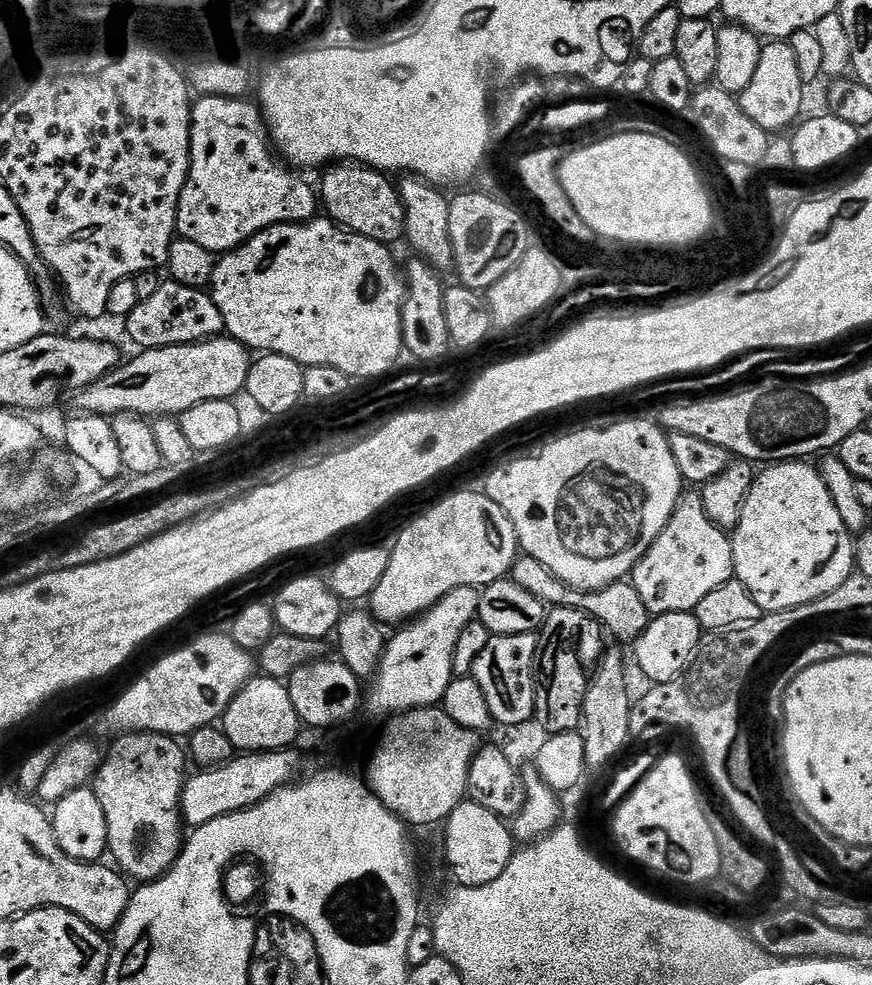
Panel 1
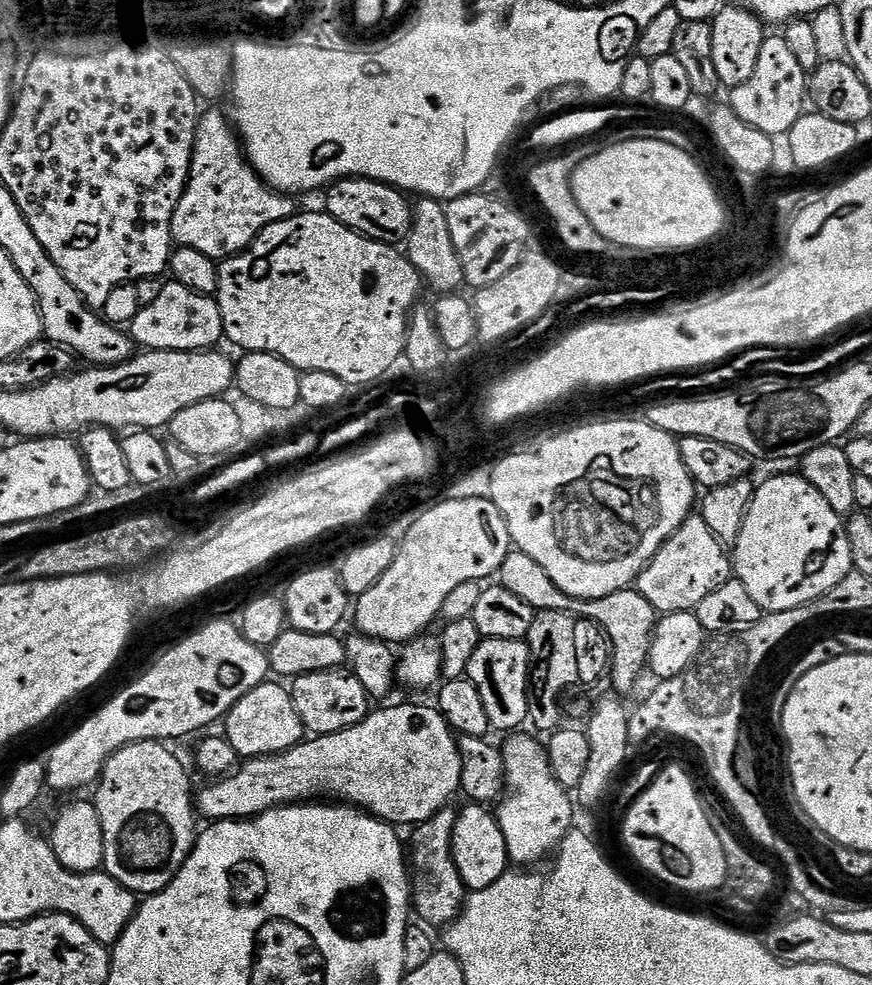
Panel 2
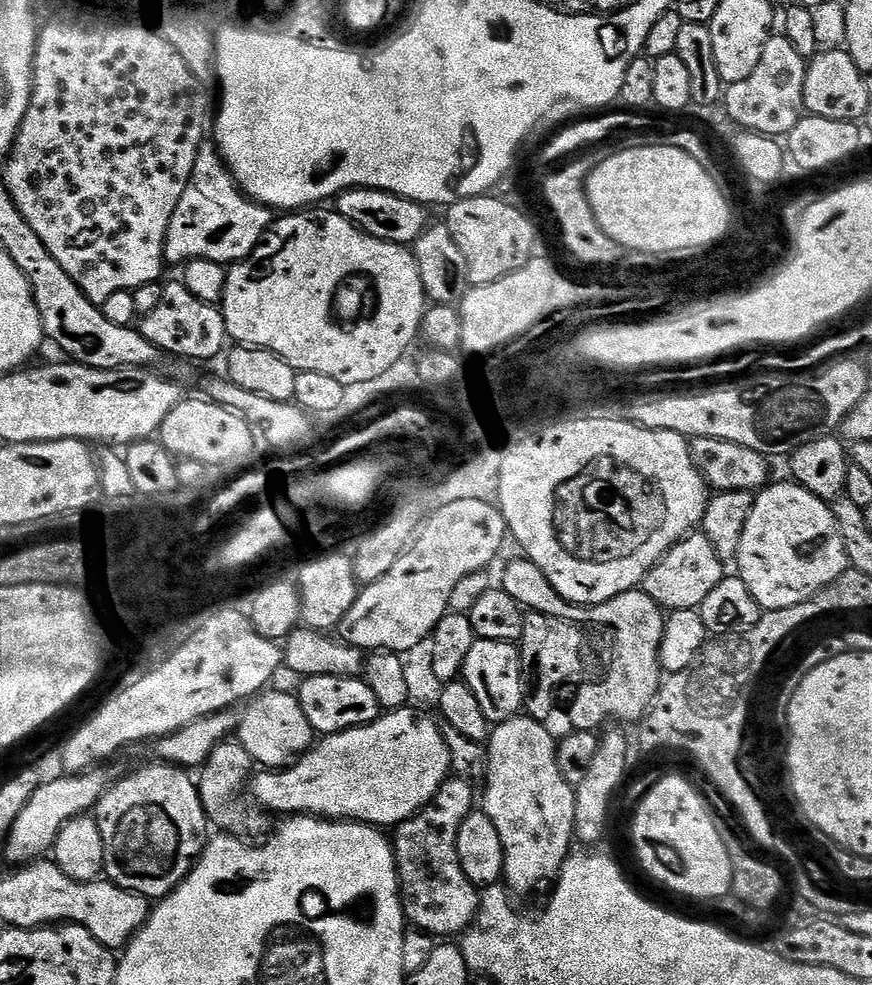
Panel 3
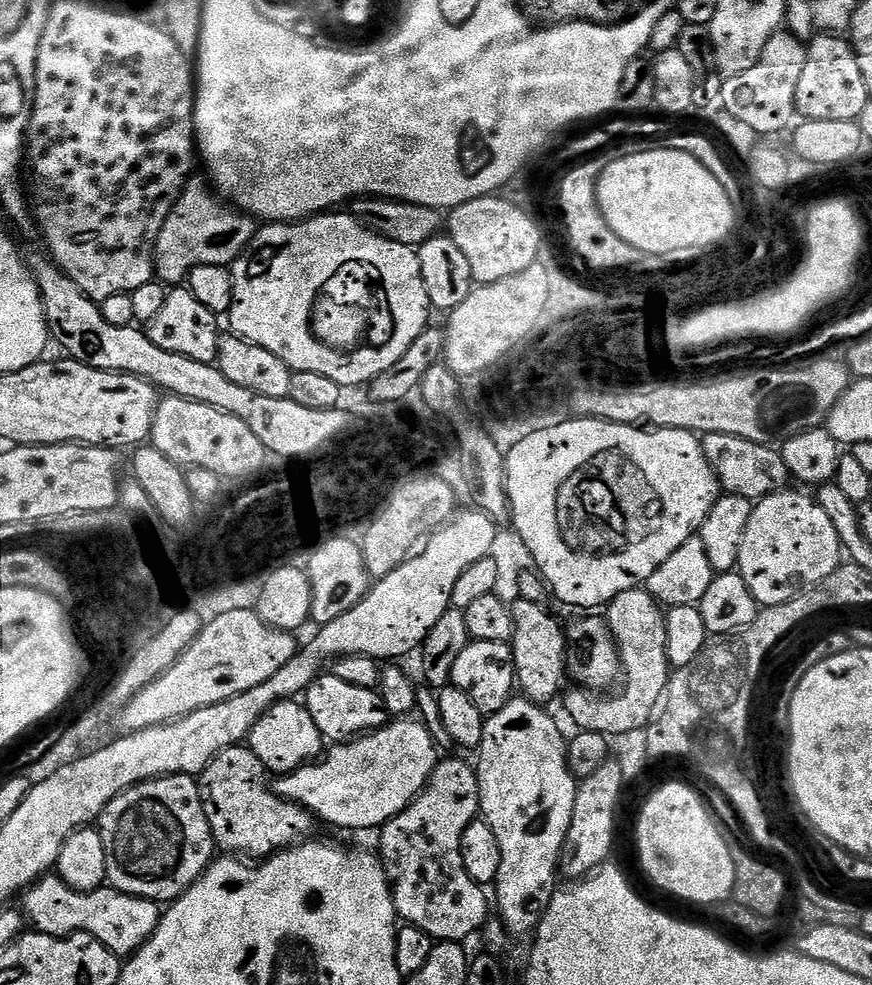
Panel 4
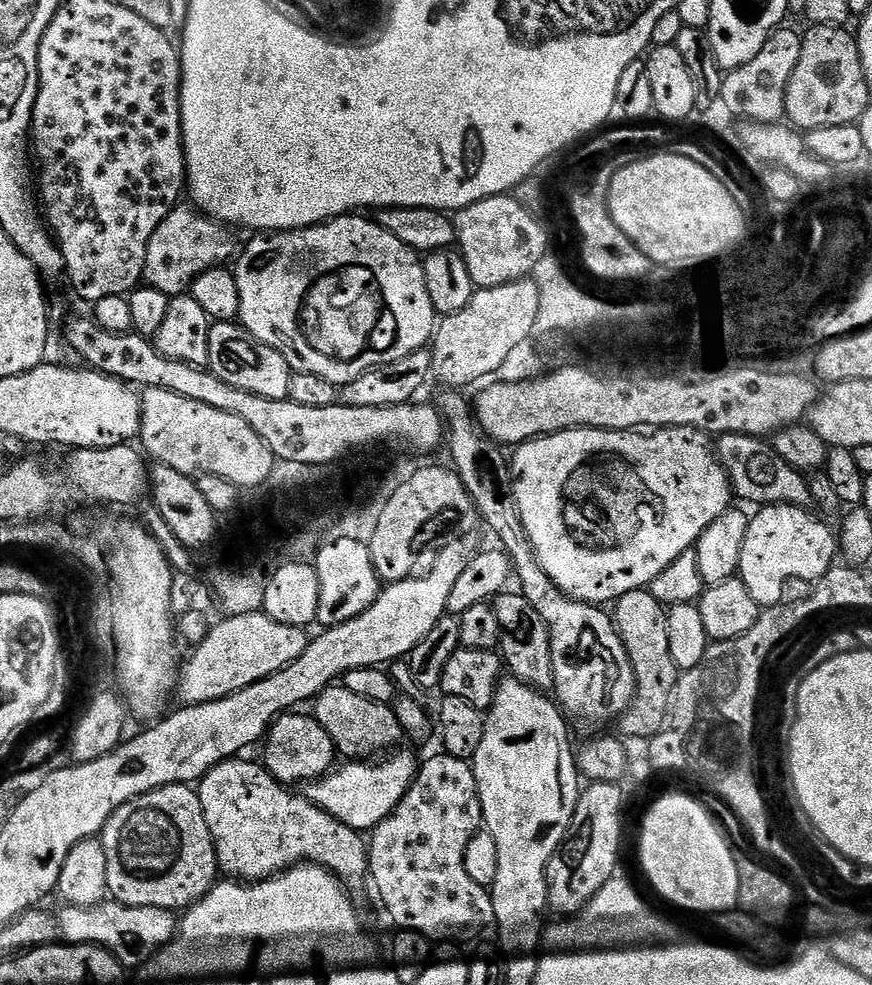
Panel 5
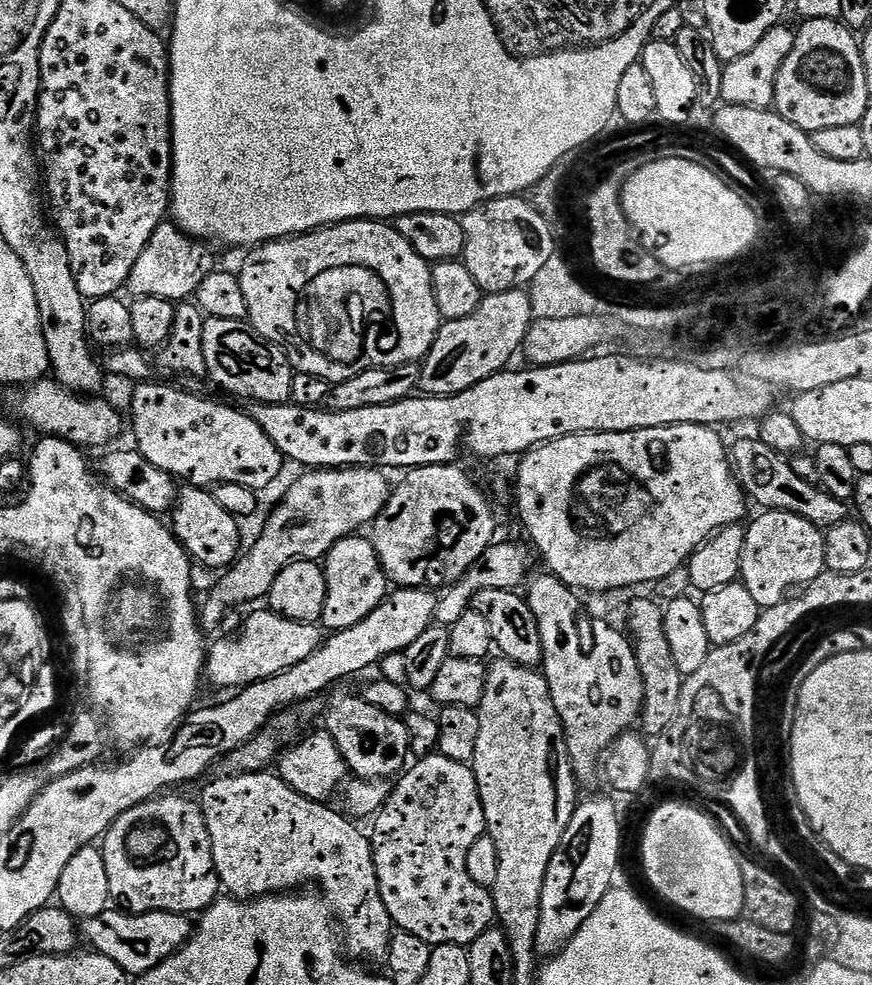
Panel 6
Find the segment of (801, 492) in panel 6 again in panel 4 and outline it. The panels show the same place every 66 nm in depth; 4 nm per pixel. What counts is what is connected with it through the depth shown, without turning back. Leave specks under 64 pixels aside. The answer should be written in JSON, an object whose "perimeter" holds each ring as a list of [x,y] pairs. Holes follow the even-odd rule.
{"perimeter":[[[703,433],[700,445],[704,451],[704,463],[712,468],[712,475],[727,495],[741,496],[753,502],[775,492],[785,491],[790,480],[781,453],[771,444],[750,442],[734,434]]]}

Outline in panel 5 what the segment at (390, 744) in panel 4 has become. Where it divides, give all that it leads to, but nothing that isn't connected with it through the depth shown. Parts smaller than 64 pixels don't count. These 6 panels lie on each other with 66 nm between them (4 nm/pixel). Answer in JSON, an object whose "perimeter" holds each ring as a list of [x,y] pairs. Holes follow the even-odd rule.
{"perimeter":[[[393,751],[375,762],[341,763],[319,780],[307,781],[303,785],[302,795],[338,822],[356,829],[361,834],[367,833],[377,828],[394,811],[398,802],[402,802],[406,790],[416,776],[418,760],[410,753],[400,751]]]}

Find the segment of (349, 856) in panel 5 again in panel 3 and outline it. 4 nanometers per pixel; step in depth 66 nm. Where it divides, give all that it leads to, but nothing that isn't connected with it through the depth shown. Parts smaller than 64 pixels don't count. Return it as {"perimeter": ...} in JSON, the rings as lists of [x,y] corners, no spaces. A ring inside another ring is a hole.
{"perimeter":[[[225,742],[212,751],[210,758],[199,769],[198,787],[202,806],[209,821],[215,827],[216,824],[220,827],[217,829],[228,834],[247,834],[249,837],[256,838],[259,837],[256,835],[267,826],[269,817],[259,807],[247,808],[246,805],[240,804],[240,795],[243,792],[245,795],[246,785],[249,783],[253,768],[252,759],[246,754],[246,750],[240,743]],[[244,832],[249,832],[249,834]]]}

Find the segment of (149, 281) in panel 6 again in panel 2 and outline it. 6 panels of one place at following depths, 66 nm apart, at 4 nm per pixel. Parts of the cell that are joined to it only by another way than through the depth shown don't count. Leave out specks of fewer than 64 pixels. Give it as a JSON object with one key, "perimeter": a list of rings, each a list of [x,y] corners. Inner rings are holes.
{"perimeter":[[[205,111],[198,122],[188,185],[184,187],[182,198],[174,210],[172,238],[181,248],[199,250],[210,259],[223,262],[228,257],[235,256],[236,253],[249,248],[256,240],[256,235],[265,226],[274,222],[282,222],[286,217],[293,215],[297,208],[292,200],[295,199],[291,195],[268,187],[263,178],[256,173],[255,168],[249,164],[233,121],[229,117],[227,120],[220,112]]]}

